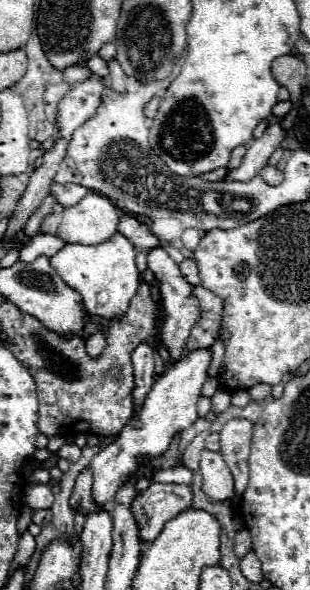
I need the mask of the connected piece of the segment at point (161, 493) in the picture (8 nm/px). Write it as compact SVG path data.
M151 483L145 491L137 491L131 513L135 515L141 539L151 543L169 519L191 507L191 499L189 485L177 483Z

